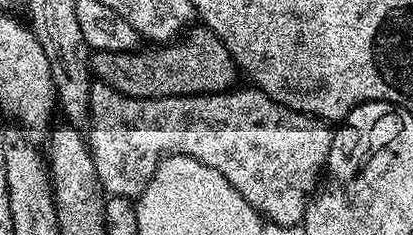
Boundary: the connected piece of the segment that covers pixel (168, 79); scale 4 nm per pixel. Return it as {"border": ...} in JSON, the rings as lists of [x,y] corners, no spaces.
{"border":[[[201,24],[187,29],[175,41],[146,49],[150,50],[95,50],[90,55],[90,73],[97,81],[129,98],[185,98],[220,94],[229,91],[238,76],[240,78],[240,70],[228,48],[224,48],[220,39]]]}

